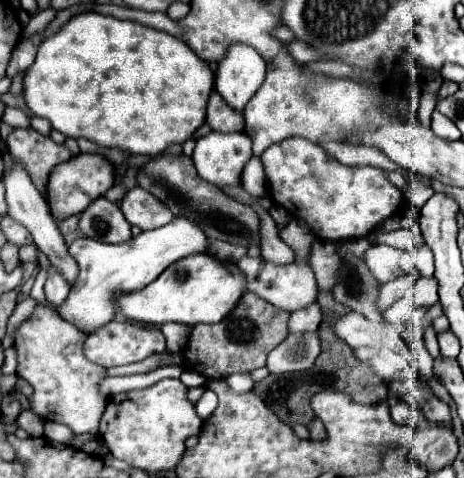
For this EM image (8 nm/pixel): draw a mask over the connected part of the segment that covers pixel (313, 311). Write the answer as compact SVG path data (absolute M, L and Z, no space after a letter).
M318 303L308 305L306 309L298 309L290 315L288 327L290 333L304 333L304 331L316 331L322 321L322 309L318 309Z

